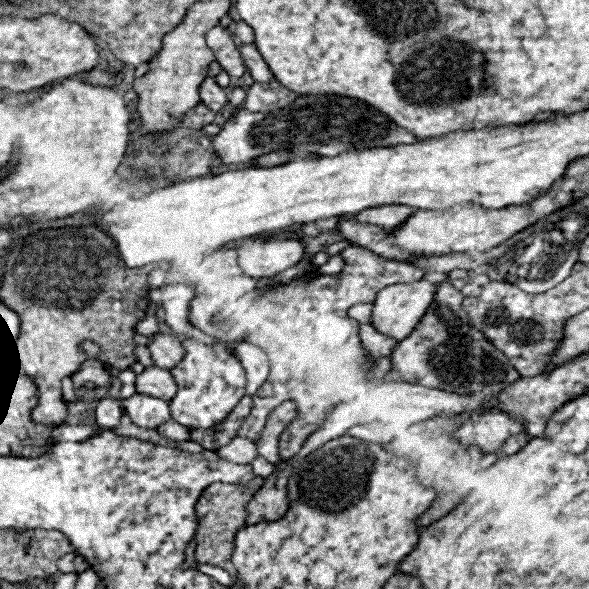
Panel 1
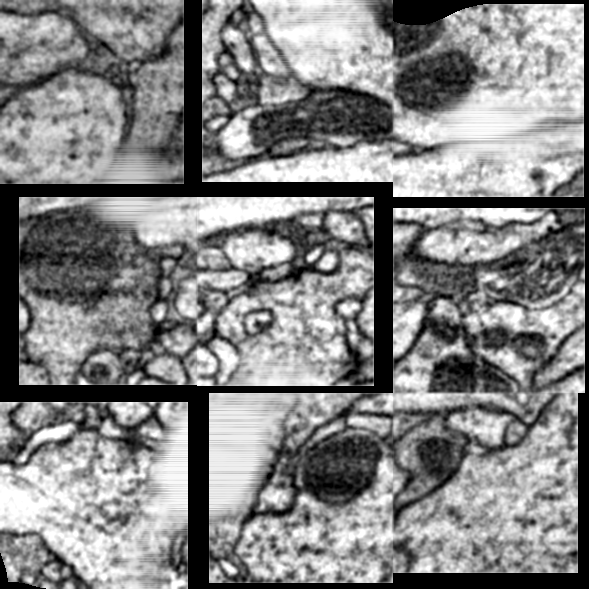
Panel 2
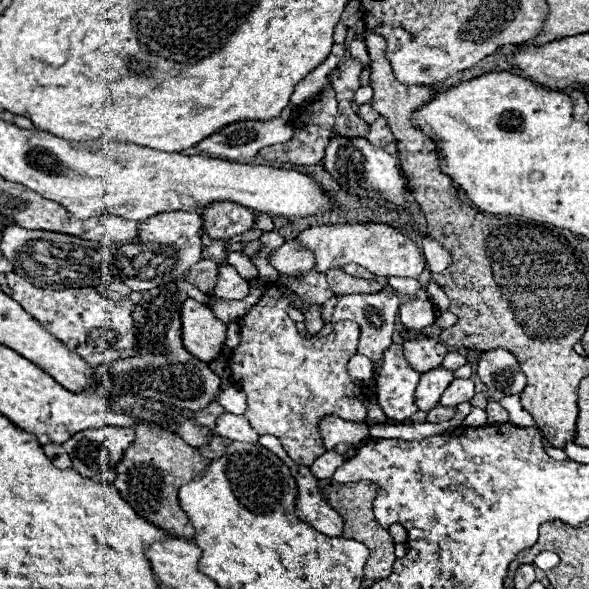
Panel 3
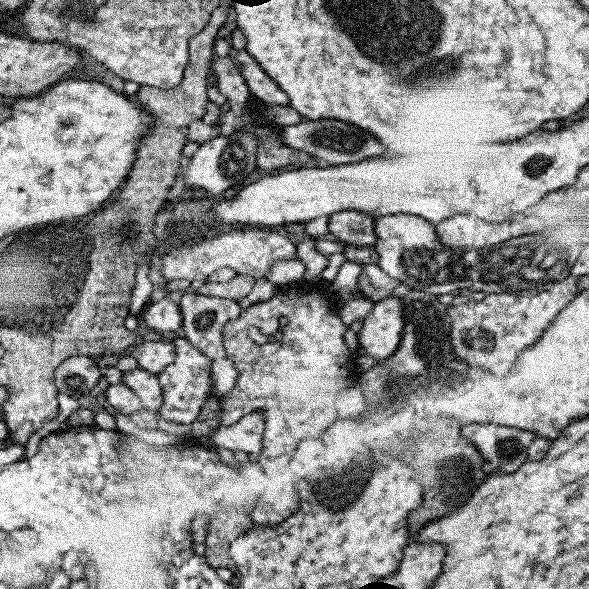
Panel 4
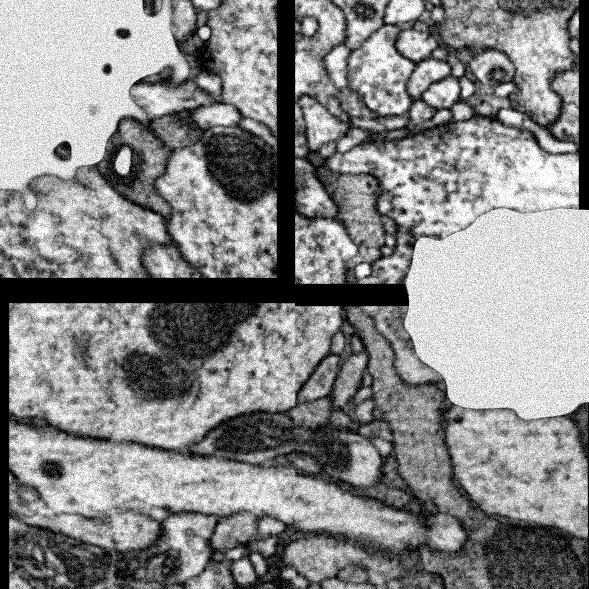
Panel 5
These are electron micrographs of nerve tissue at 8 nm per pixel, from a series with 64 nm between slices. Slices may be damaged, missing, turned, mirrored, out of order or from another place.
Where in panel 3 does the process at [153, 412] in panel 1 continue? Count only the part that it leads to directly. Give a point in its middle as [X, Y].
[461, 391]

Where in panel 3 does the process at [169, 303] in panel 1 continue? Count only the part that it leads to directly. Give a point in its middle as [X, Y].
[415, 314]

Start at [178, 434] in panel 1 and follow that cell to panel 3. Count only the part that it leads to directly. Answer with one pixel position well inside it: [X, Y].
[436, 416]

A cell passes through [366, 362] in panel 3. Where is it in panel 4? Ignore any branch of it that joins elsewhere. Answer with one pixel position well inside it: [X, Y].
[226, 374]

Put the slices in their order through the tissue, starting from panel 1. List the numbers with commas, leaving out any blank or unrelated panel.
1, 2, 5, 4, 3

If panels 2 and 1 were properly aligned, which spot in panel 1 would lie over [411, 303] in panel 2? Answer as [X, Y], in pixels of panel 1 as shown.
[409, 286]

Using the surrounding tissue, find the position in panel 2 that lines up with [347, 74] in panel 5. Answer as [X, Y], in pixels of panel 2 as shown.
[212, 373]

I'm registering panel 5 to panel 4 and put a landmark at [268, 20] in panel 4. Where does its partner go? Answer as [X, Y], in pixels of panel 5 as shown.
[308, 321]

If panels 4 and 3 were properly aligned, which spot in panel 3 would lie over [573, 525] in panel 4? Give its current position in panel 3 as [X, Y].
[25, 529]

